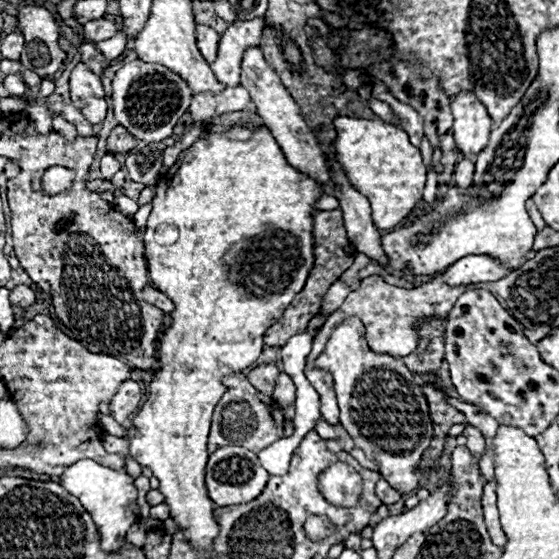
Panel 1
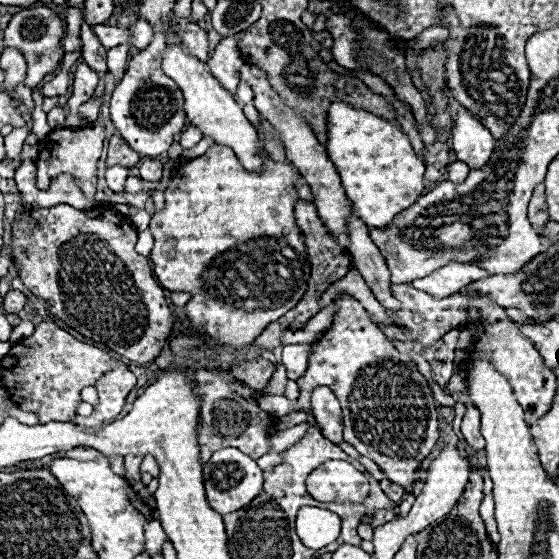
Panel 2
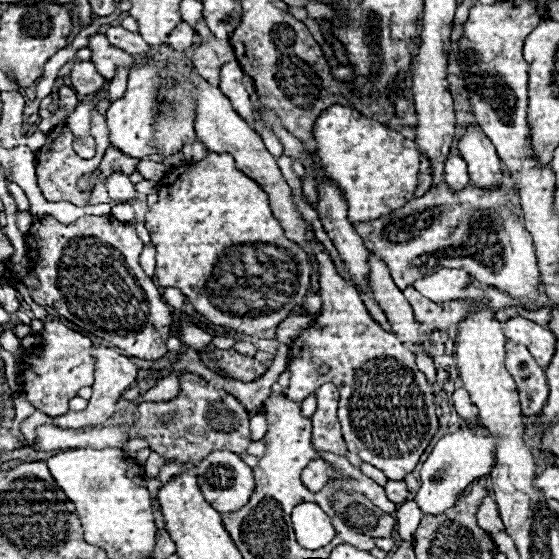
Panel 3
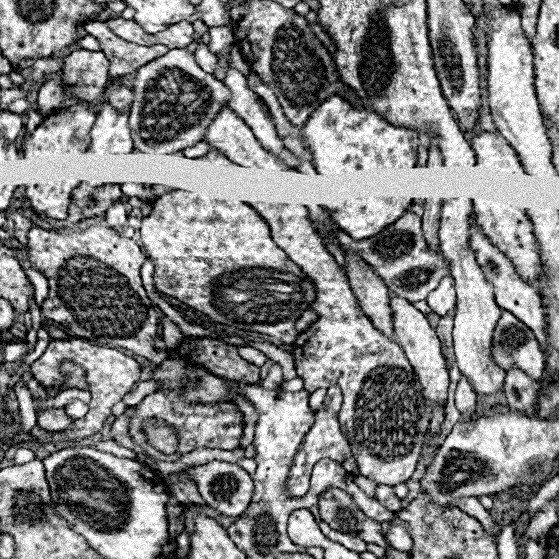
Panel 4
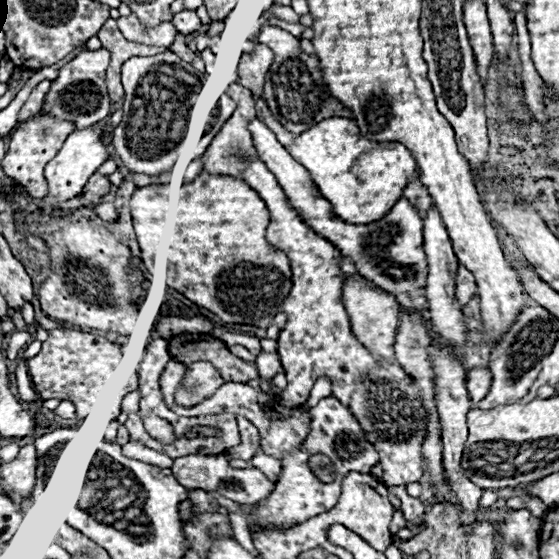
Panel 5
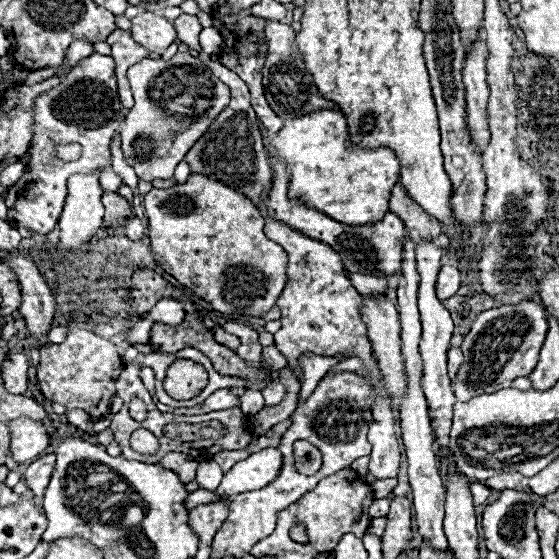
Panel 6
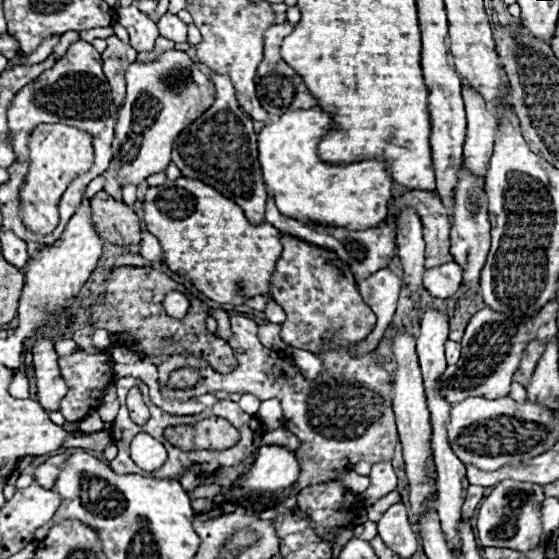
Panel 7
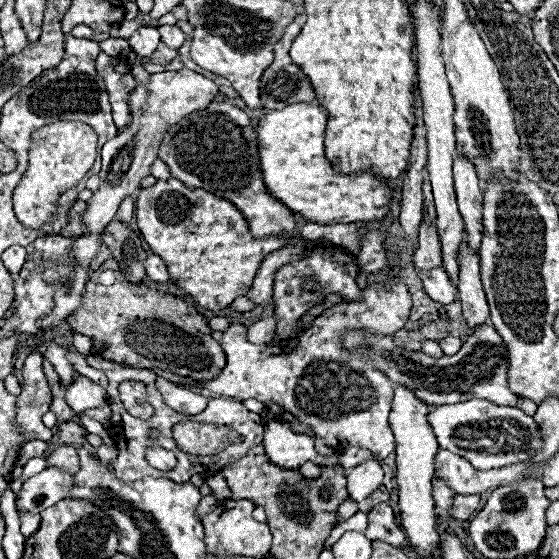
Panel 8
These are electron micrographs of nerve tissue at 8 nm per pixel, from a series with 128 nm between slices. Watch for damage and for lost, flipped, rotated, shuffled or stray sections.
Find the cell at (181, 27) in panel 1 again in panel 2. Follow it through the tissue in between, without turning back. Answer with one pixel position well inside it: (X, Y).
(210, 107)

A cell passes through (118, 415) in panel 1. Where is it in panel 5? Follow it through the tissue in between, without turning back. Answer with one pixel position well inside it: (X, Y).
(77, 366)

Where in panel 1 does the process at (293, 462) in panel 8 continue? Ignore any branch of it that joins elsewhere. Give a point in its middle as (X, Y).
(233, 464)

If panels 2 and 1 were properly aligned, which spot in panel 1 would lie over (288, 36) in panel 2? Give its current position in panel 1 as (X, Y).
(286, 40)

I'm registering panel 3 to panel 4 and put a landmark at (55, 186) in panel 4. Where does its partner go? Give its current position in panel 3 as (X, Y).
(63, 171)

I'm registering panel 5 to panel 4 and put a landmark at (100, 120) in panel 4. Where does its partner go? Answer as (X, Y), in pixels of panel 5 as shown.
(93, 121)

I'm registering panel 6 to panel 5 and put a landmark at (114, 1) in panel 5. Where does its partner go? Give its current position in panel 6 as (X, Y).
(119, 7)

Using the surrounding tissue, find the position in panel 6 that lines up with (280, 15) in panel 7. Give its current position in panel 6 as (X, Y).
(287, 16)

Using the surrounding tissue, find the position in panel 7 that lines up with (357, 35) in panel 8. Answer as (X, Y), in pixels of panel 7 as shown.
(352, 45)

